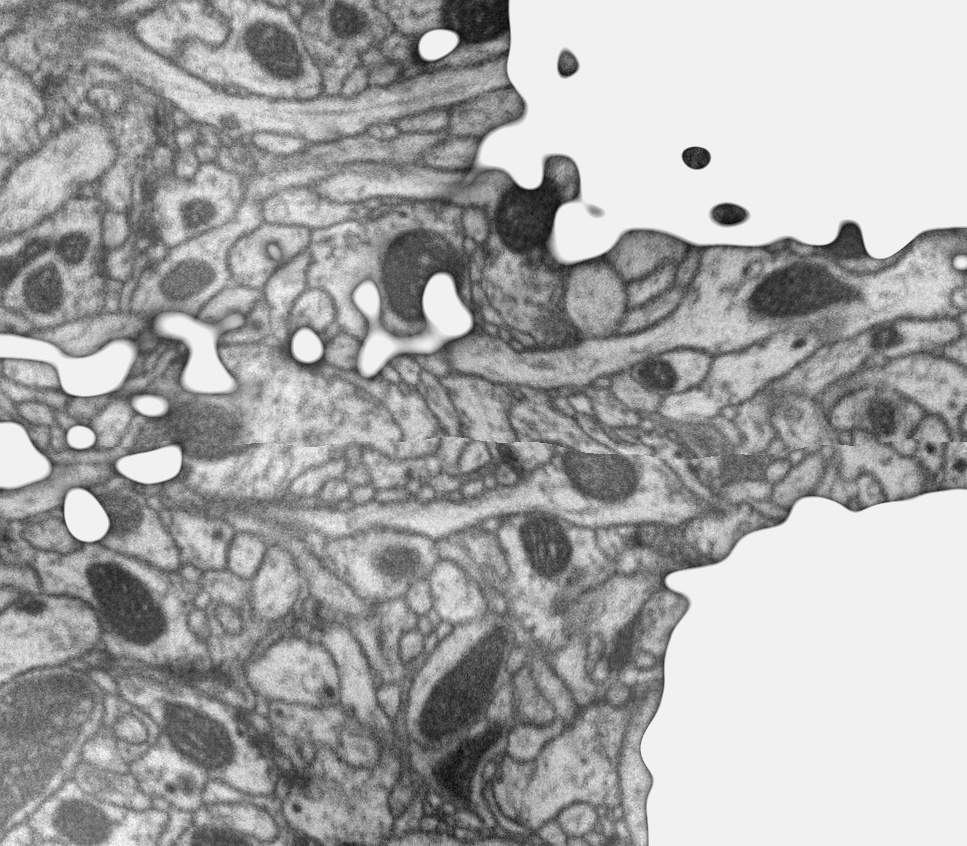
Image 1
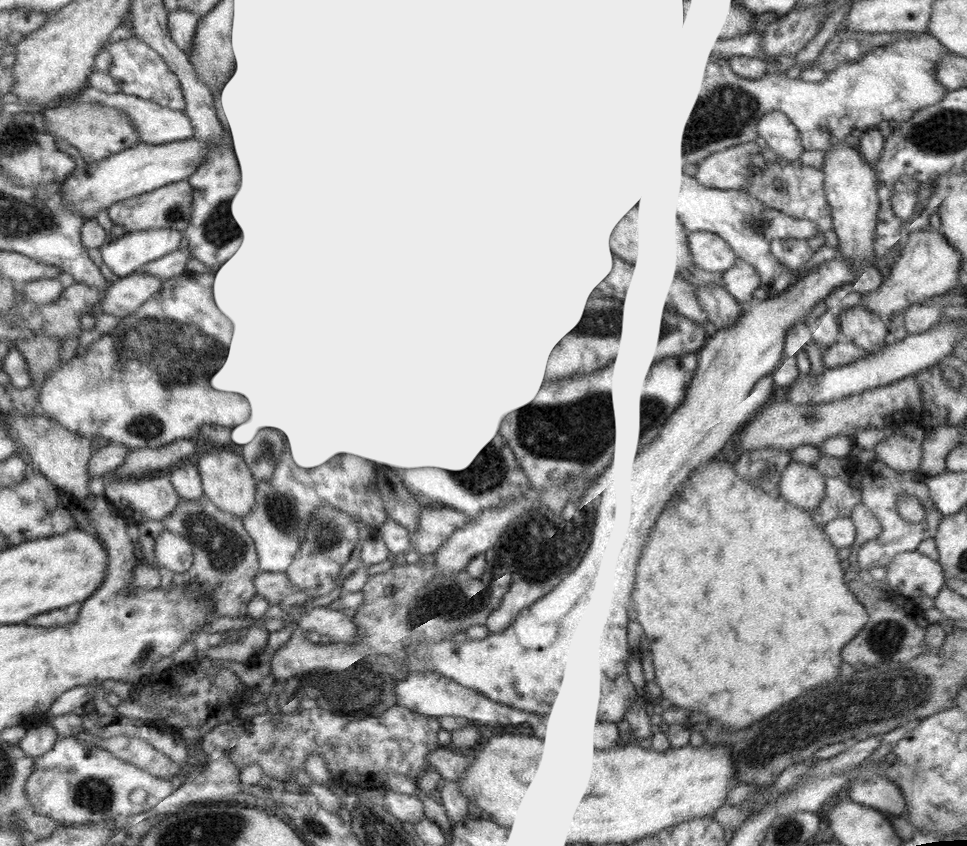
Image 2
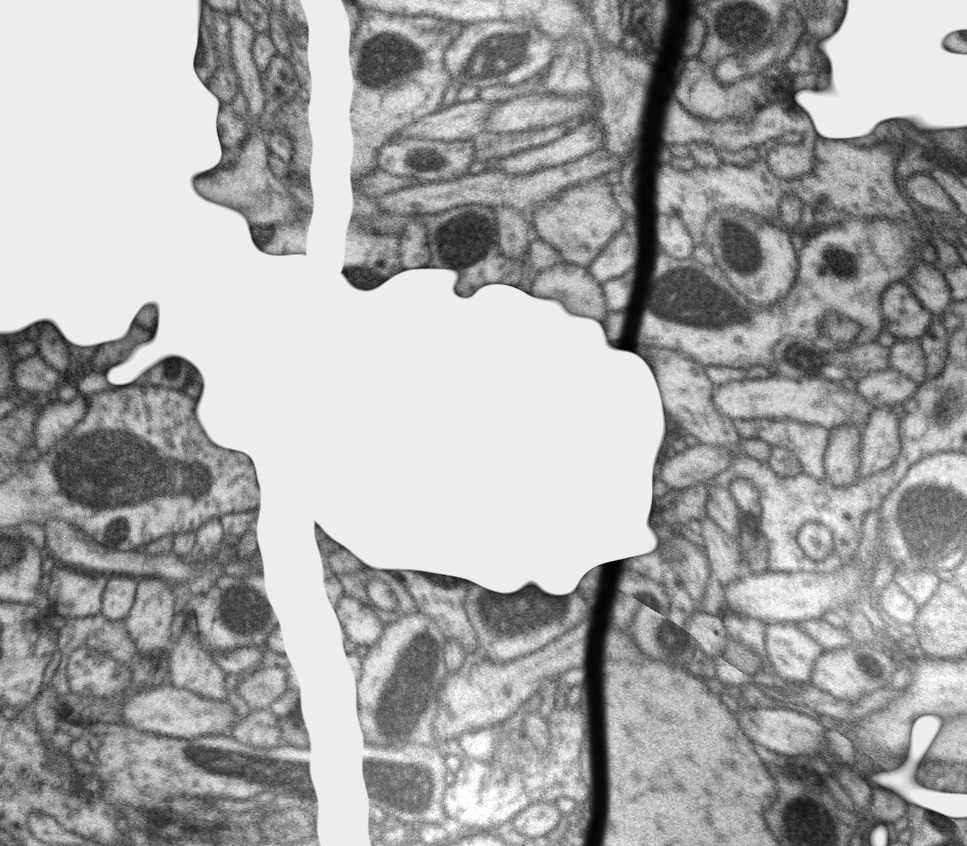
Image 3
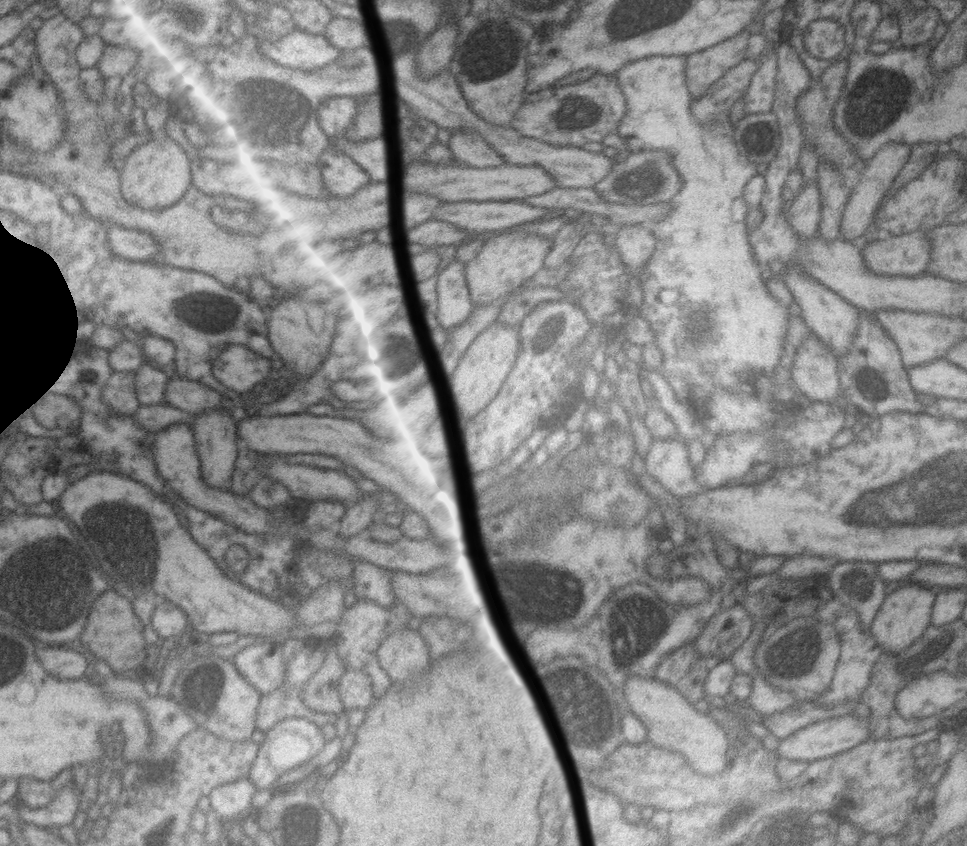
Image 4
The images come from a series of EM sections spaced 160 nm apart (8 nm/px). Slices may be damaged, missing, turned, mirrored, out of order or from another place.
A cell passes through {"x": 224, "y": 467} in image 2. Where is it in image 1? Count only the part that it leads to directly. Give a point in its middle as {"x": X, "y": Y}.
{"x": 276, "y": 588}

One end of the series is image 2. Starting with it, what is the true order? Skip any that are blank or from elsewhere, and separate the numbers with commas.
2, 4, 3, 1

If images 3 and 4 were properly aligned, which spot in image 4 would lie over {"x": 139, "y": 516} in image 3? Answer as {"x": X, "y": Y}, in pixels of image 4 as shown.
{"x": 936, "y": 539}

